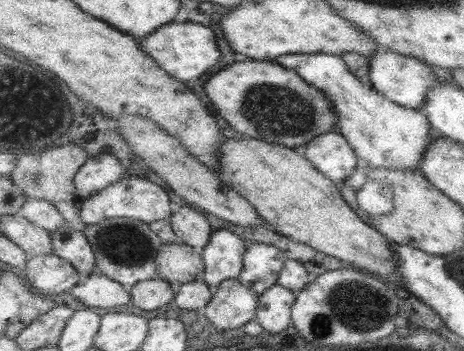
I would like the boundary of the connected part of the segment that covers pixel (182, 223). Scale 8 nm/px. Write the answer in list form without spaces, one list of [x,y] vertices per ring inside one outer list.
[[[183,205],[176,208],[170,218],[172,229],[186,244],[205,248],[211,241],[214,229],[196,207]]]

